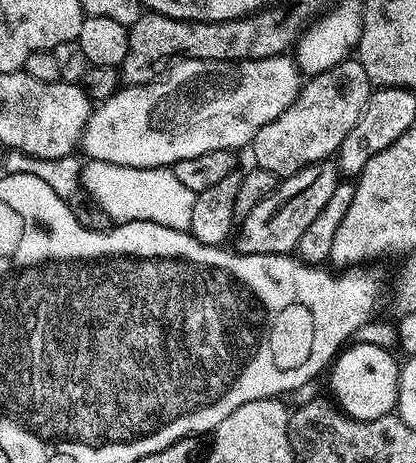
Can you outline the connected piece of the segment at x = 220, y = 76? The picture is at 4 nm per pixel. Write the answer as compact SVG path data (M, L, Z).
M288 54L267 57L266 59L244 59L243 61L199 61L198 59L182 59L173 64L161 78L144 83L143 85L125 85L116 91L107 101L96 104L90 110L89 120L85 126L85 132L81 135L80 150L86 151L86 156L95 161L107 161L111 165L123 165L124 167L169 167L178 163L183 157L199 157L199 153L207 153L215 149L236 152L237 147L248 148L252 144L255 133L267 125L267 121L275 121L291 101L300 93L303 86L303 75L296 62Z

